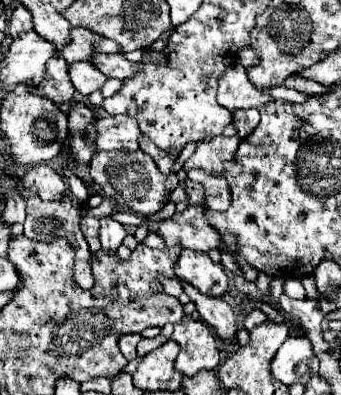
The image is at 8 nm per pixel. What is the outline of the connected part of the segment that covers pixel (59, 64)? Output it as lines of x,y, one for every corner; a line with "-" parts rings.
52,58
48,62
48,78
44,78
44,82
40,82
38,94
44,94
46,98
50,98
56,104
64,104
64,102
72,100
74,86
70,82
68,62
64,58
60,58
56,62

